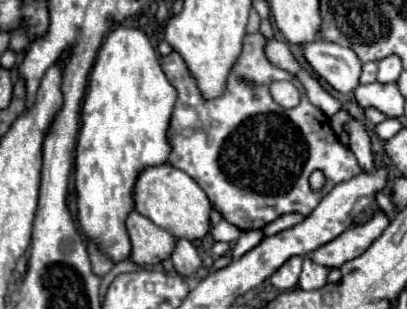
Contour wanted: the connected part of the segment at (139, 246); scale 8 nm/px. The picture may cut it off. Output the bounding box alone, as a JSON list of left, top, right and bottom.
[126,212,176,266]

